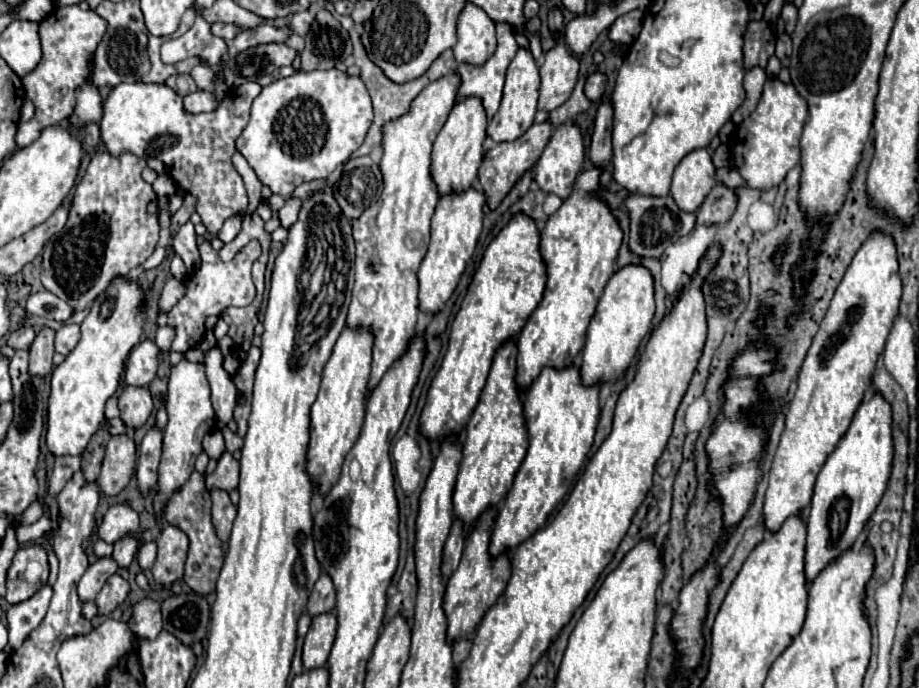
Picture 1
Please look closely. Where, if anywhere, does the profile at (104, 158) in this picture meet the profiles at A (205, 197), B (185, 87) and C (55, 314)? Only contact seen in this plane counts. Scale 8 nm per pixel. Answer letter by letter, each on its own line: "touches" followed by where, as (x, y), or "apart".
A: touches (123, 153)
B: apart
C: touches (60, 298)

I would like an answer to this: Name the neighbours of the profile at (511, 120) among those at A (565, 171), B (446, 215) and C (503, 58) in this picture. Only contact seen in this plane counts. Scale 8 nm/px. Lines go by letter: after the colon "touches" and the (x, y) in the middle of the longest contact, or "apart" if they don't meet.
A: apart
B: apart
C: touches (504, 83)

